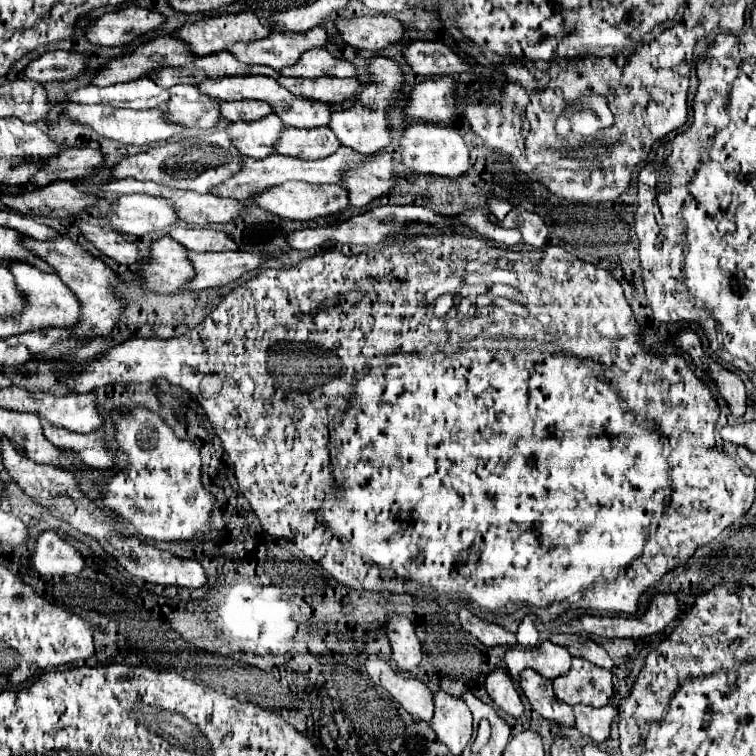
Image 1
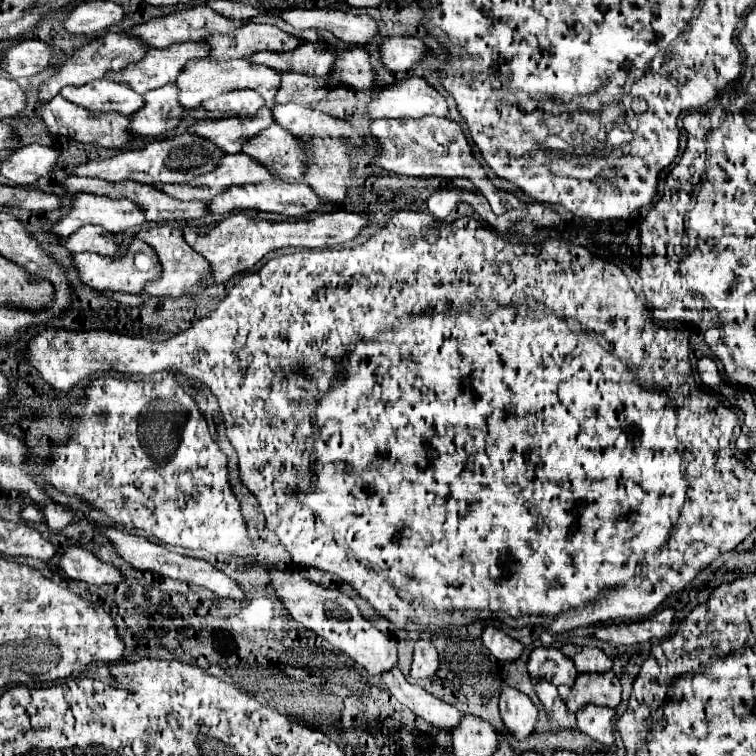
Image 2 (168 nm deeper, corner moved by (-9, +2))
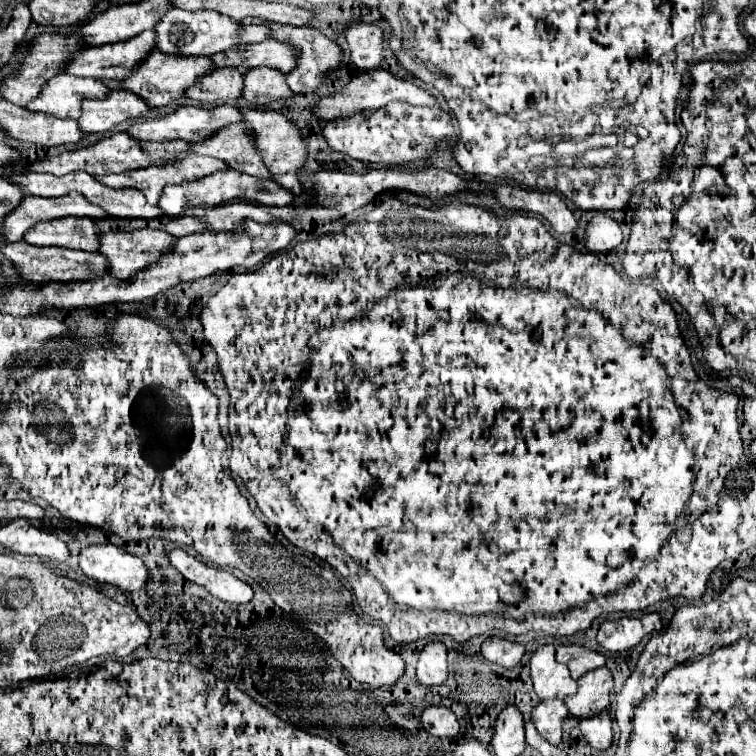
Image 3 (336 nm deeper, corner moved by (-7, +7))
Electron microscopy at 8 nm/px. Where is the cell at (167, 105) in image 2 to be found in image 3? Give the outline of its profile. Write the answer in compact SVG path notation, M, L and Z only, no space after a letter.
M110 91L106 99L84 99L80 107L78 129L88 133L104 133L124 121L144 117L150 107L140 101L134 93L124 91Z

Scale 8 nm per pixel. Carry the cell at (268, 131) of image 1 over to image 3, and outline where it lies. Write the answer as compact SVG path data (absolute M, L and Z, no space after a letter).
M180 105L176 107L174 113L162 117L162 119L150 119L144 123L132 123L128 127L128 133L132 137L138 139L146 139L146 141L174 141L184 137L184 141L204 141L204 137L208 137L208 133L216 133L216 129L222 129L224 125L234 125L240 123L244 117L240 113L240 109L230 107L230 105L220 105L214 109L202 109L202 107L190 107L190 105Z

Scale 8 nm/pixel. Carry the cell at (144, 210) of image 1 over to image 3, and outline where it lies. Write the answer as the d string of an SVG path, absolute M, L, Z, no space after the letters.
M68 193L56 199L42 199L42 197L24 197L20 205L4 217L2 235L6 241L20 241L24 231L36 225L36 221L52 221L56 217L90 217L90 219L104 219L108 217L96 205L84 201L80 193Z

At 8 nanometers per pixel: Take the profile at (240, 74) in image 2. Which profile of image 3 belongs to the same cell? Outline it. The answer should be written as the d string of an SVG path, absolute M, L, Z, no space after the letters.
M152 51L152 53L148 53L148 57L144 57L140 61L140 65L132 71L132 75L128 79L124 79L124 81L102 79L102 83L108 89L124 89L124 91L130 91L130 93L138 95L150 107L164 107L170 101L176 101L178 97L182 97L184 89L194 85L196 79L200 79L204 73L210 73L212 69L214 69L214 65L208 57L172 57L172 55L166 55L166 53Z

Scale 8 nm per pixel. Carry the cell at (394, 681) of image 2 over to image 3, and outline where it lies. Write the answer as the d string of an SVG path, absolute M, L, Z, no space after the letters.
M430 707L422 713L422 727L434 737L456 737L460 731L456 715L446 707Z

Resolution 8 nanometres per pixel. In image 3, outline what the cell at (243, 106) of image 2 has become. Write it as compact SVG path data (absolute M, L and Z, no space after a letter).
M224 67L200 77L184 95L200 103L230 103L232 99L240 99L240 85L242 73L236 67Z

